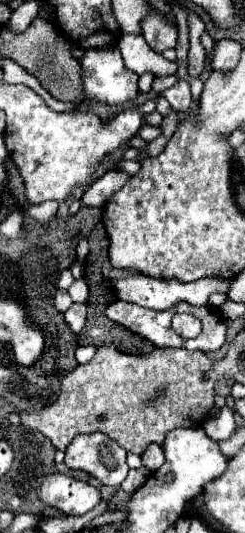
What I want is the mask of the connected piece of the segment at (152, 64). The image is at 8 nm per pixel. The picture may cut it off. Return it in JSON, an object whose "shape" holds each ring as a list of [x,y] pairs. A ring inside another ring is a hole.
{"shape":[[[120,37],[118,47],[122,51],[122,59],[126,63],[126,67],[136,73],[154,73],[156,77],[162,75],[176,75],[178,71],[178,63],[176,61],[168,61],[164,59],[160,53],[152,51],[144,37]]]}

